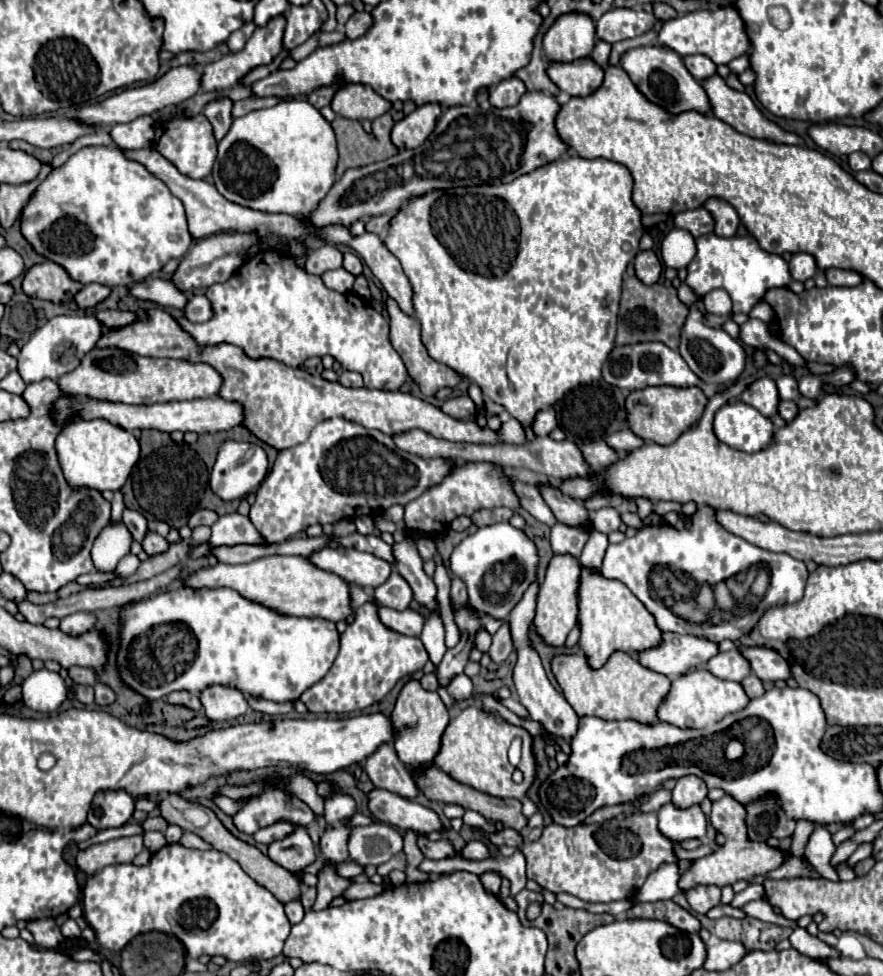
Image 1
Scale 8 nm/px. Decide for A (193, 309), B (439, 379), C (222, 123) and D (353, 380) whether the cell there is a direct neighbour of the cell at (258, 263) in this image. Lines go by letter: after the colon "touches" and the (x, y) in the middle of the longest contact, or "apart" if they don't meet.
A: touches (212, 311)
B: touches (394, 348)
C: apart
D: touches (357, 372)

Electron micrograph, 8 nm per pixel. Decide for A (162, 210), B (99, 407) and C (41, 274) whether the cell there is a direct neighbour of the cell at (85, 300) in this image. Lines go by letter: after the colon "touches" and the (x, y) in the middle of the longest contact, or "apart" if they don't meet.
A: touches (97, 282)
B: apart
C: touches (77, 293)

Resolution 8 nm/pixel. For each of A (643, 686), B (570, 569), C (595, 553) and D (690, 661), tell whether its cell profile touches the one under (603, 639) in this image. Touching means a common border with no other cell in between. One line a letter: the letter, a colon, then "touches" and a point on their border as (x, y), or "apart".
A: touches (606, 660)
B: touches (579, 593)
C: touches (590, 571)
D: touches (650, 646)

